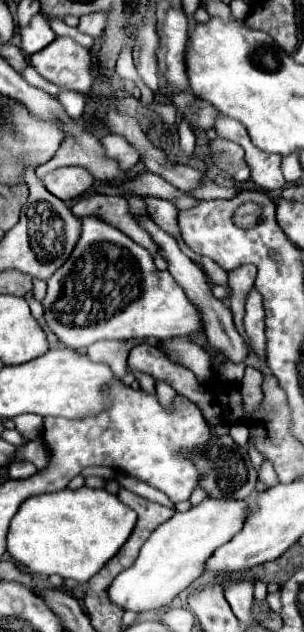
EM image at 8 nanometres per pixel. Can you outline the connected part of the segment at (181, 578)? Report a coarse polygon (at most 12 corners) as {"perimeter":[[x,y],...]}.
{"perimeter":[[204,499],[148,537],[108,599],[170,605],[242,529],[244,501]]}

